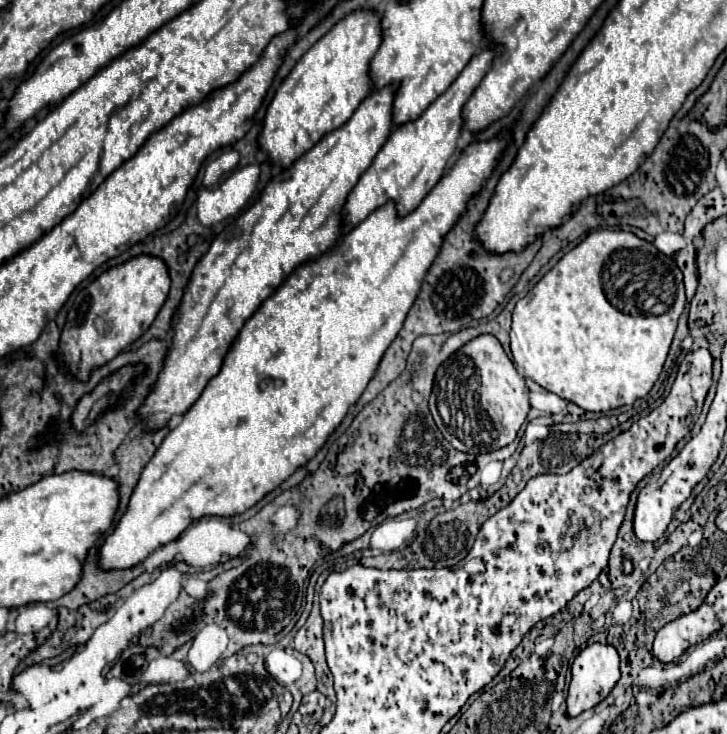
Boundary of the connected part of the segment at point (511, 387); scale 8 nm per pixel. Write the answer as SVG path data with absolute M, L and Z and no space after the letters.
M483 334L459 348L445 360L437 374L429 398L429 408L441 434L459 452L487 454L501 450L517 438L529 414L529 388L507 358L495 336Z

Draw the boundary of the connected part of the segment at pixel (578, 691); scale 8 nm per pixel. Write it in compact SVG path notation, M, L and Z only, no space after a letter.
M589 644L587 648L583 648L575 662L573 662L573 678L569 684L569 694L567 694L567 714L569 716L579 716L585 710L595 708L599 702L603 702L611 690L615 688L615 684L621 678L621 670L619 670L619 654L611 644Z

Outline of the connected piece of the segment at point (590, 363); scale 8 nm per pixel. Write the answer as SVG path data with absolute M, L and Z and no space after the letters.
M597 230L591 232L581 244L577 244L571 252L567 252L539 282L537 286L517 302L513 310L513 326L511 326L511 352L513 352L513 362L523 370L523 374L531 380L535 380L539 386L545 390L581 406L583 410L589 412L609 412L625 404L633 404L635 400L647 396L647 392L653 388L657 382L665 358L669 354L671 340L677 330L677 320L685 308L685 288L683 288L683 274L679 266L675 264L673 258L665 256L659 252L651 242L645 242L637 238L633 232L623 232L623 230Z

